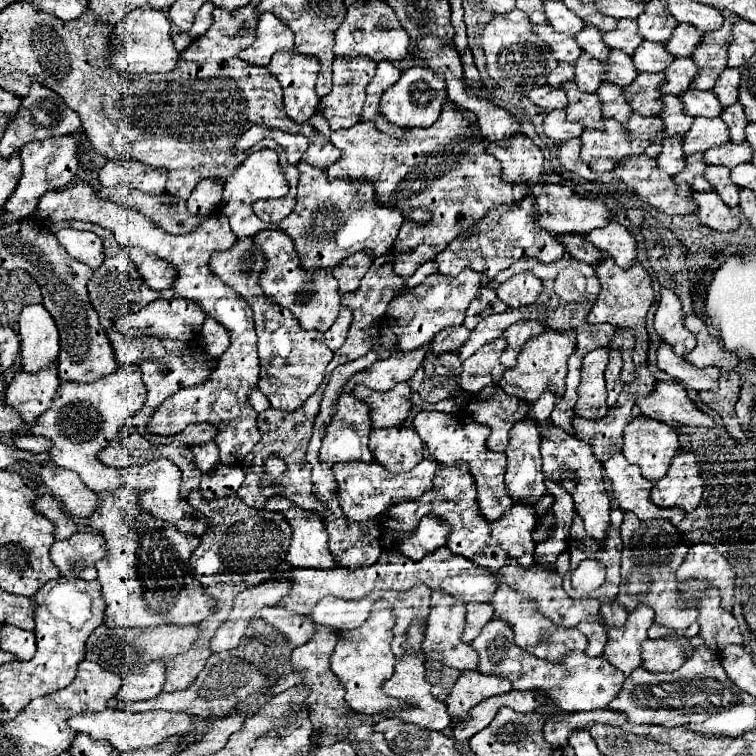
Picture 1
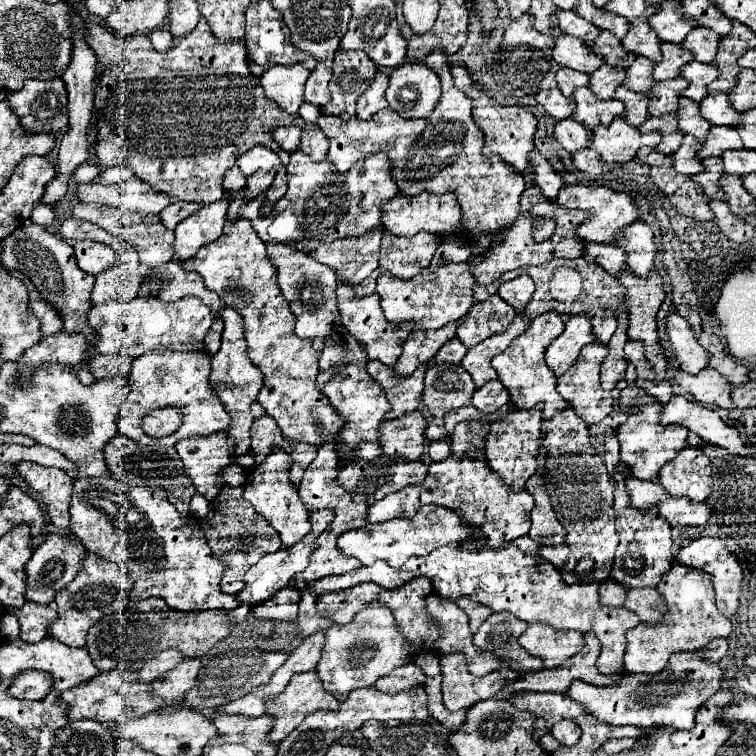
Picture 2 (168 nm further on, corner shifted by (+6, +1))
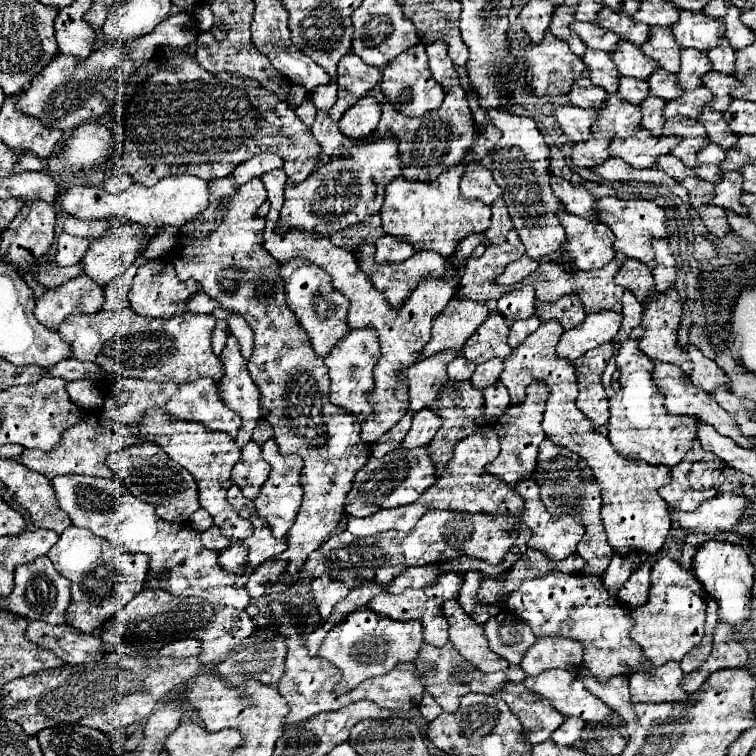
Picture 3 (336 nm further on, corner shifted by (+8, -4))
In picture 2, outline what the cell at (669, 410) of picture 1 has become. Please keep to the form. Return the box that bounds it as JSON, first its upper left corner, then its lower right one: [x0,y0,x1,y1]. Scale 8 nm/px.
[661,395,749,455]

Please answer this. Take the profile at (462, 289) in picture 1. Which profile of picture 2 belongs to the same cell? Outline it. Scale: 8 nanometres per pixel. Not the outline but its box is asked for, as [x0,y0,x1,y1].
[377,263,475,331]

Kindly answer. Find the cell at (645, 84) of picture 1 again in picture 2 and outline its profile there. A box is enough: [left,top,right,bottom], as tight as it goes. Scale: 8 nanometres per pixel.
[645,77,687,117]

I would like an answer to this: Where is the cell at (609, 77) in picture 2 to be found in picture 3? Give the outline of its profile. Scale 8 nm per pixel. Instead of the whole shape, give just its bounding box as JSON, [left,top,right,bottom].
[617,76,649,104]

